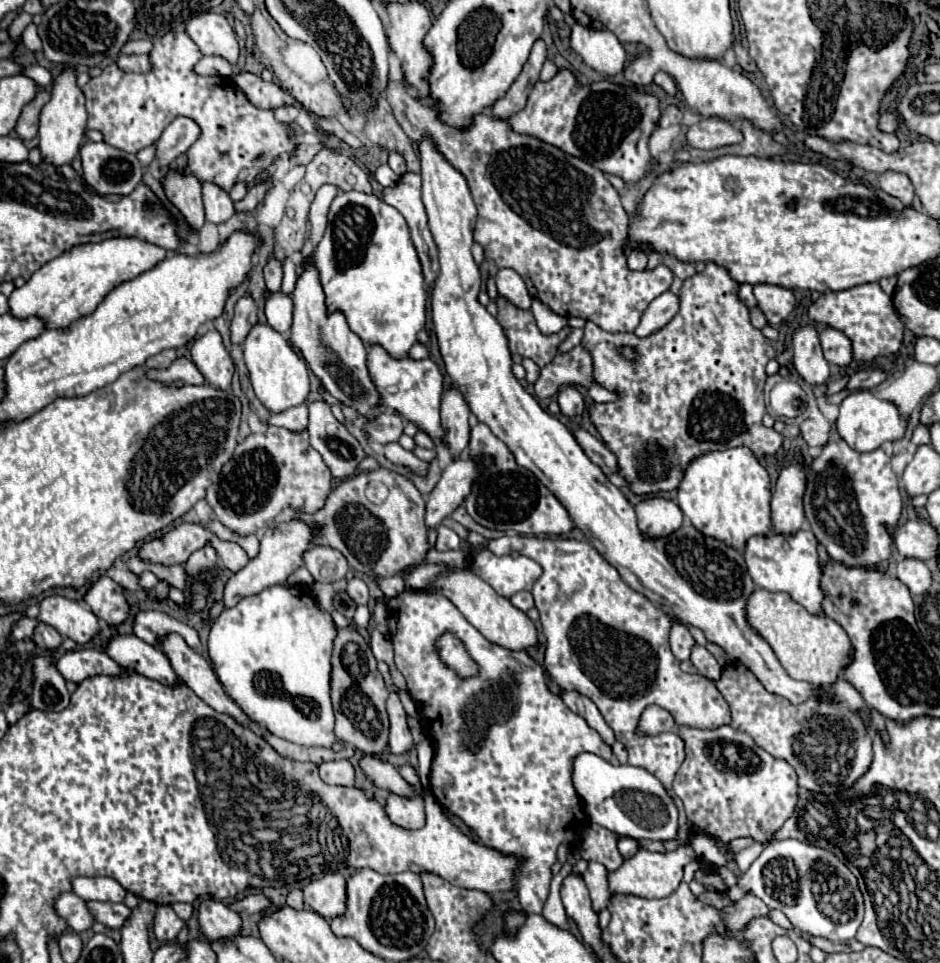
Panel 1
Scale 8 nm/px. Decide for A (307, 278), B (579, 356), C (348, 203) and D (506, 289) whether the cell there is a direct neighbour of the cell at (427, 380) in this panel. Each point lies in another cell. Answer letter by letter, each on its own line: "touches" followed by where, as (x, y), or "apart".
A: touches (371, 376)
B: apart
C: touches (387, 352)
D: apart

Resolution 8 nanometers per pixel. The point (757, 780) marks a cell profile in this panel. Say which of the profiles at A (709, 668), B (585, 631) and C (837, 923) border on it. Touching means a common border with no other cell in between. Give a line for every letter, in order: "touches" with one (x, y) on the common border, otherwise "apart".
A: apart
B: touches (682, 761)
C: touches (709, 835)

